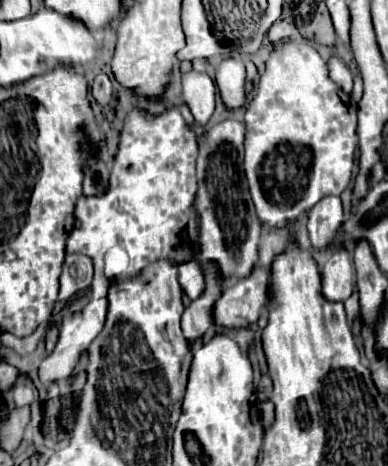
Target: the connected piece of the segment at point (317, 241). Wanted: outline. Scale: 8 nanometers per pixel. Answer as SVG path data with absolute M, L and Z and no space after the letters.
M323 197L315 207L309 211L307 229L311 235L311 245L317 251L327 251L335 235L343 223L343 207L339 197Z

